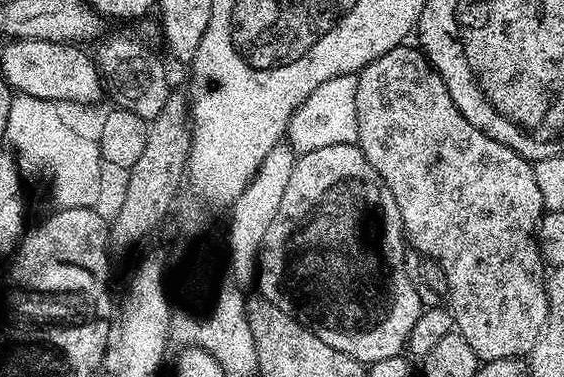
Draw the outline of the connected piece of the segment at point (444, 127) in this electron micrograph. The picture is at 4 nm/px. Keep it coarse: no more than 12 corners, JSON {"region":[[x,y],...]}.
{"region":[[418,46],[357,75],[357,146],[480,361],[545,322],[534,166]]}

